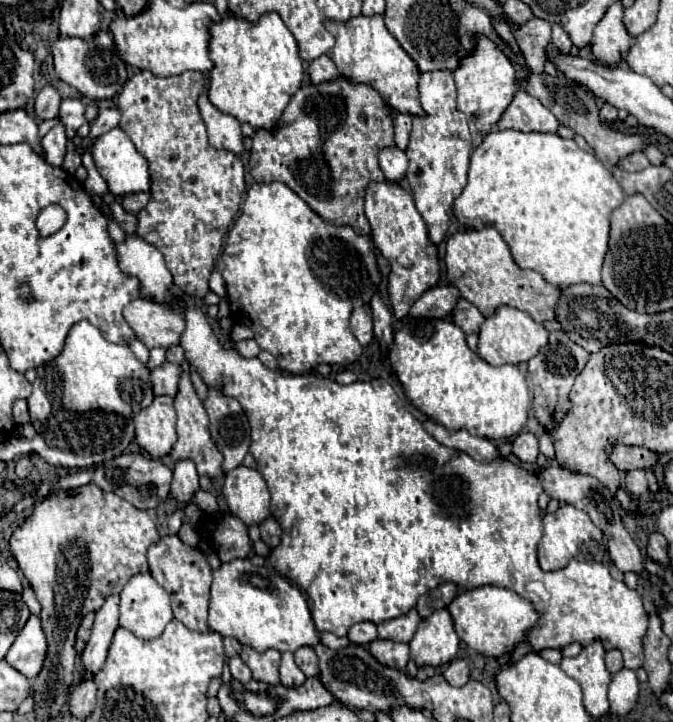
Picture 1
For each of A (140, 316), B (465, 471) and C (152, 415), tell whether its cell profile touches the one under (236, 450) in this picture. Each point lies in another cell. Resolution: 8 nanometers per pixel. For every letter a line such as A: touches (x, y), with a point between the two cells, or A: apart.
A: apart
B: touches (242, 409)
C: apart

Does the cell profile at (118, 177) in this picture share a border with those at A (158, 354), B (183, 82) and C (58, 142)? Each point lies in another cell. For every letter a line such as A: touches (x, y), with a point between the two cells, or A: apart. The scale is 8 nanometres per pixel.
A: apart
B: touches (140, 153)
C: apart

